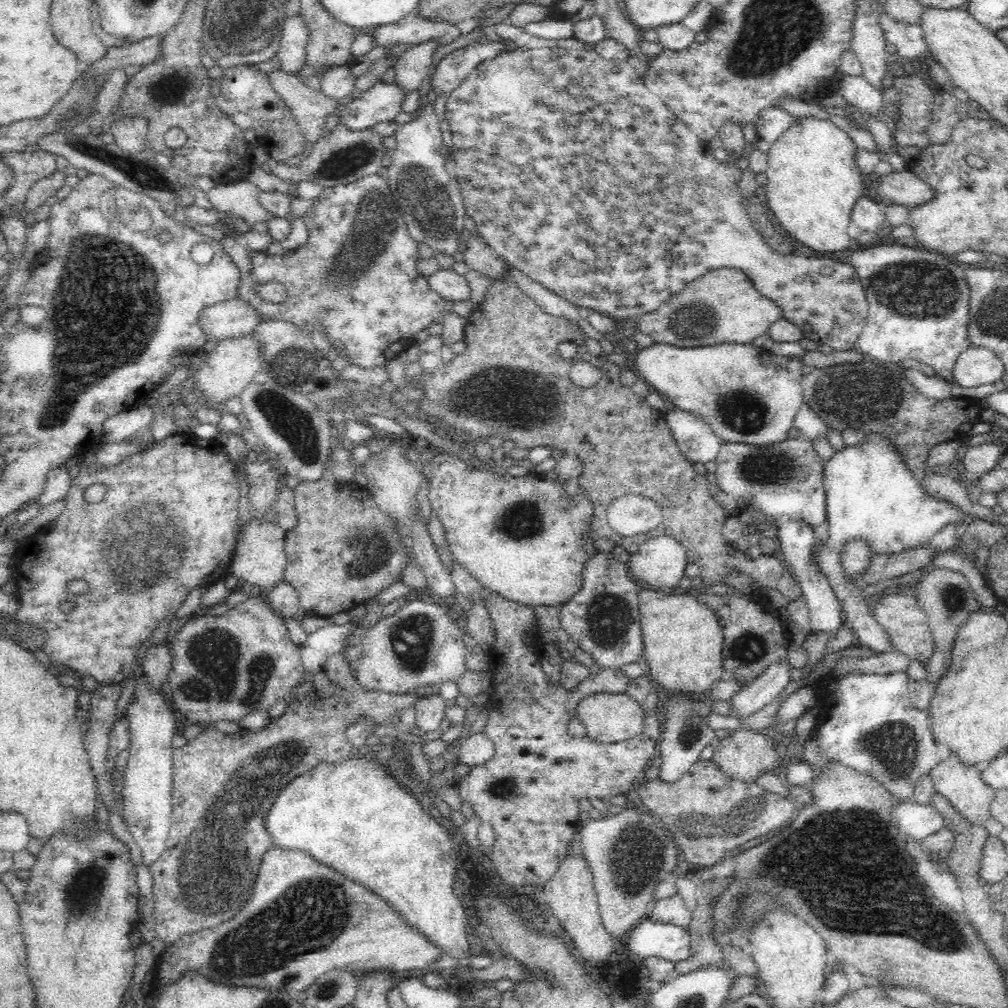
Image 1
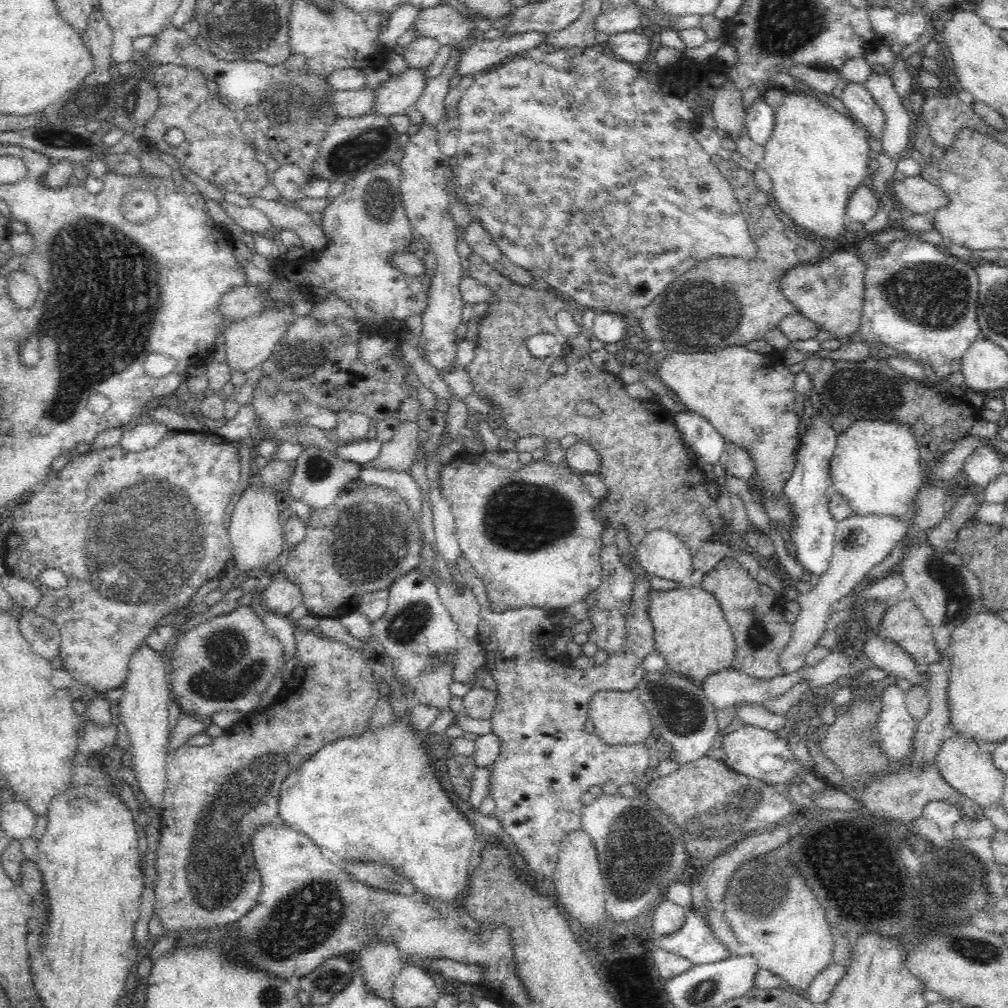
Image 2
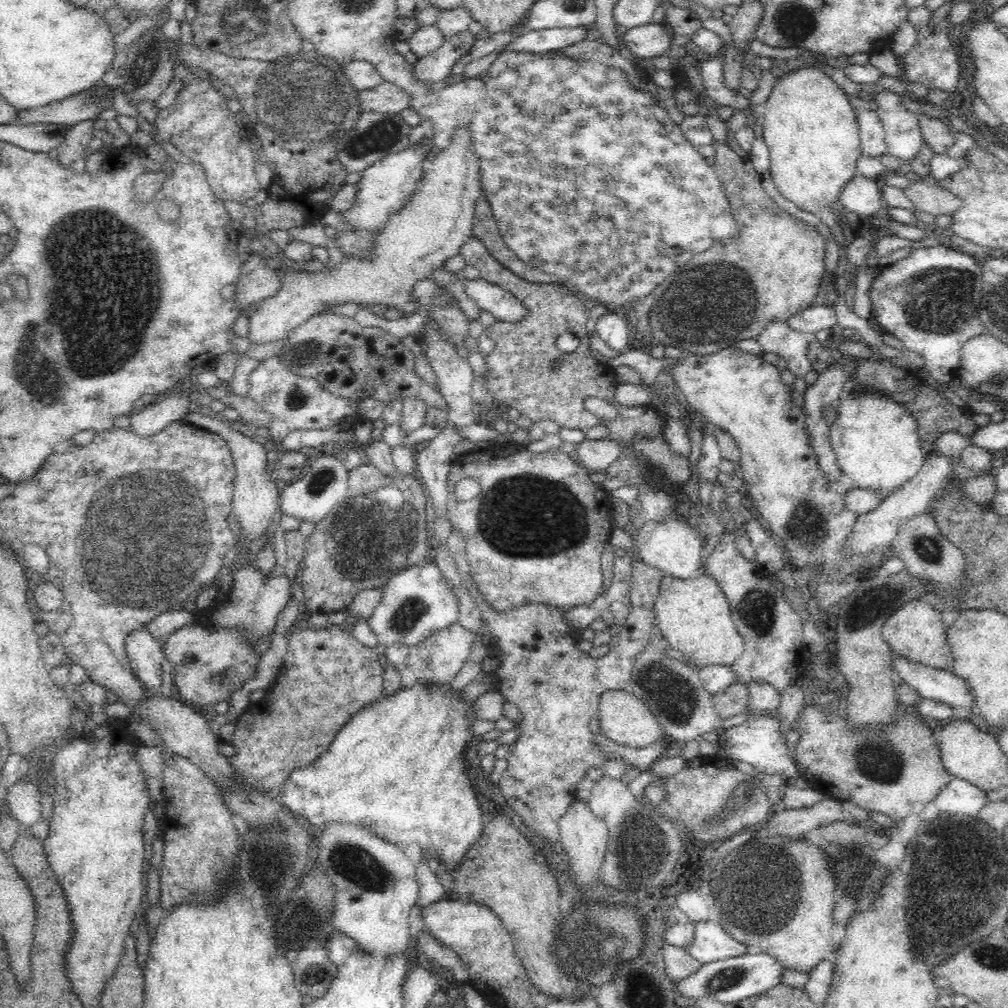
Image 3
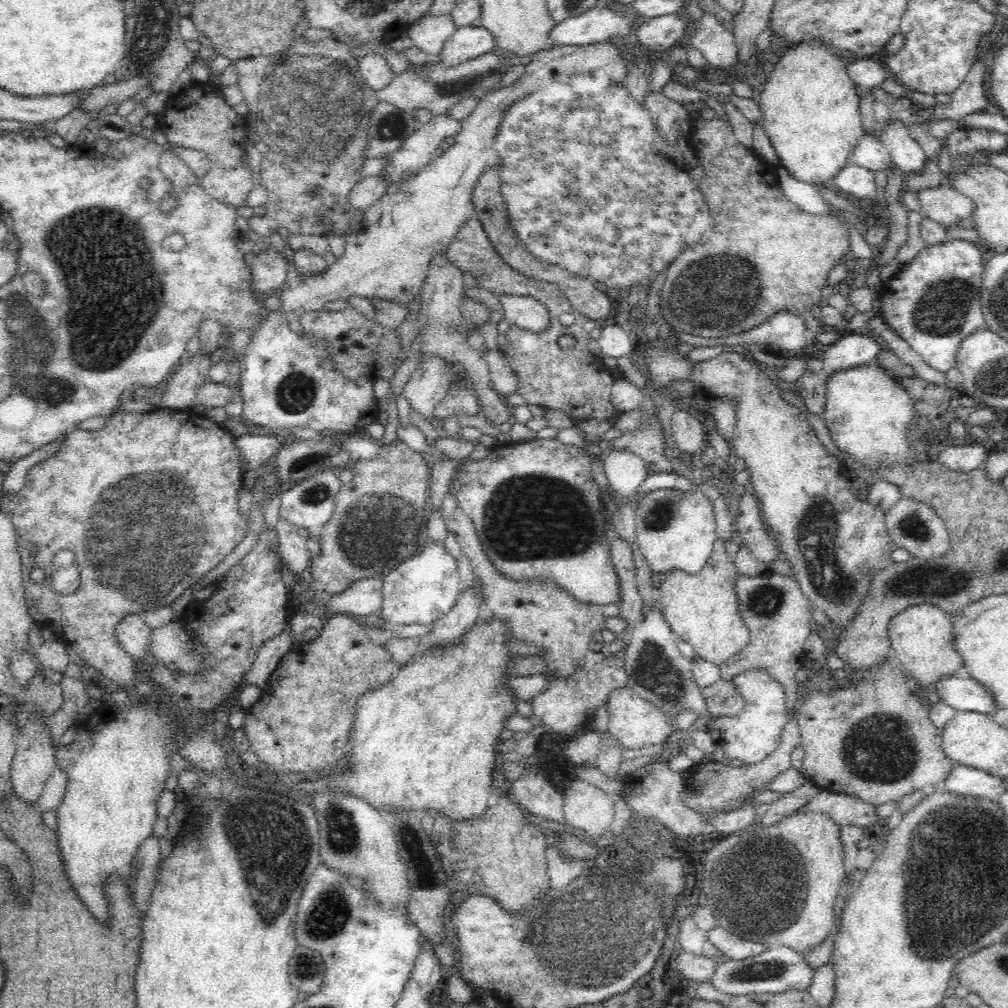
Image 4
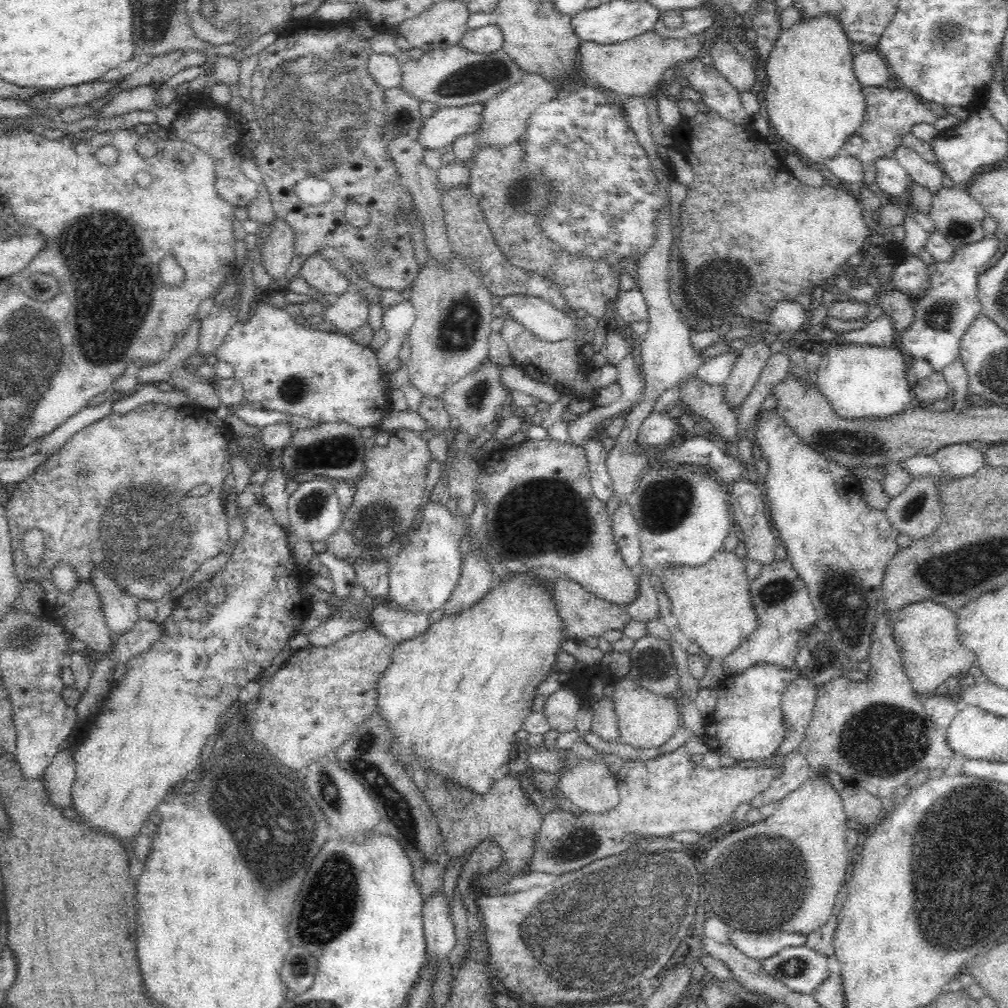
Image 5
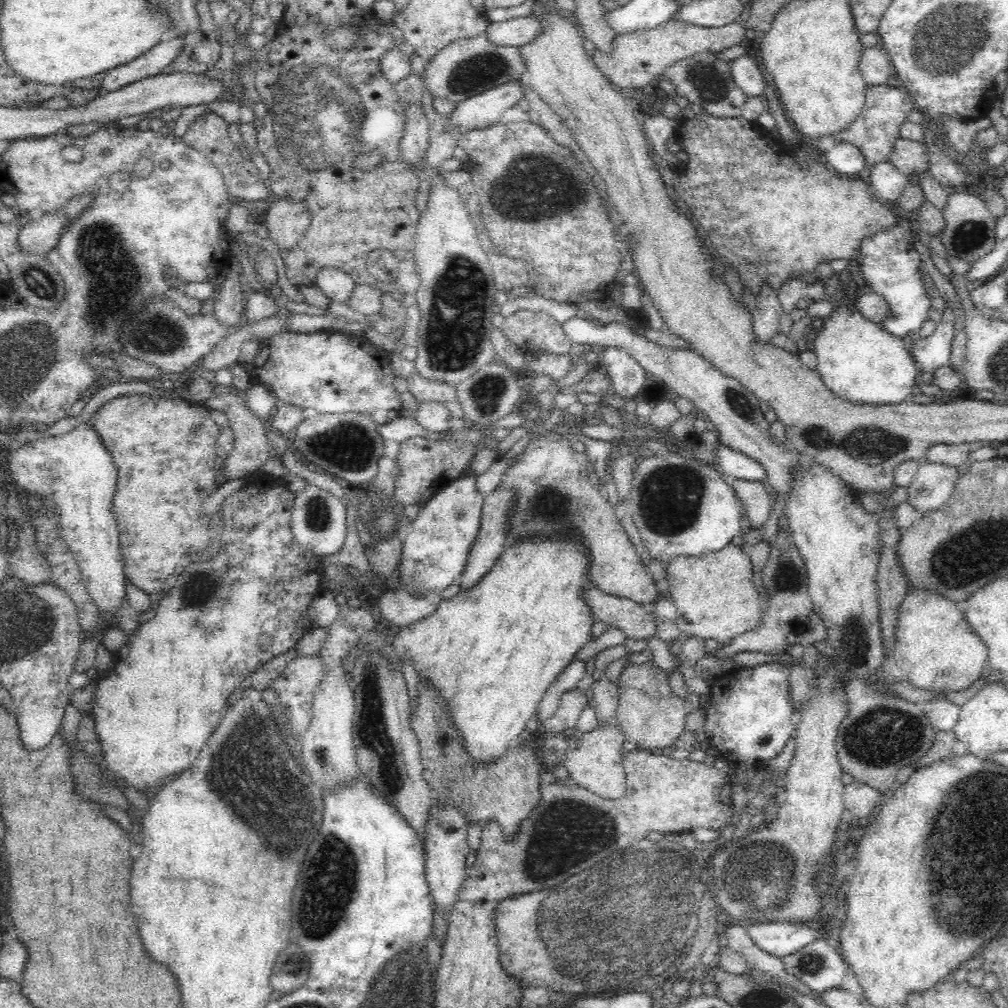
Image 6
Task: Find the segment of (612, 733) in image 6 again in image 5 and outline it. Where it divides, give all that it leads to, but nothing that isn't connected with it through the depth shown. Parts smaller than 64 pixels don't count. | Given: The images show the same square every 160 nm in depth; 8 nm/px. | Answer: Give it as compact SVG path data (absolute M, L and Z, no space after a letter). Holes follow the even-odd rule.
M601 756L583 759L579 765L560 774L558 791L584 813L612 810L621 797L621 786L614 774L602 763Z

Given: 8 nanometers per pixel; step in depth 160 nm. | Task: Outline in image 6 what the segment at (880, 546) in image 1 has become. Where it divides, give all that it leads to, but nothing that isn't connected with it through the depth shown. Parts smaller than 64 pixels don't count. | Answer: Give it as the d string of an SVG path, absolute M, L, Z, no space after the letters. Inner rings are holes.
M846 296L840 300L836 312L831 311L829 319L824 323L821 332L814 340L817 354L817 371L823 384L829 392L837 398L852 402L853 404L866 404L867 406L880 406L880 404L900 404L909 400L912 388L919 381L918 363L910 354L910 350L904 347L902 339L886 333L880 323L872 322L862 317L851 304L845 302Z

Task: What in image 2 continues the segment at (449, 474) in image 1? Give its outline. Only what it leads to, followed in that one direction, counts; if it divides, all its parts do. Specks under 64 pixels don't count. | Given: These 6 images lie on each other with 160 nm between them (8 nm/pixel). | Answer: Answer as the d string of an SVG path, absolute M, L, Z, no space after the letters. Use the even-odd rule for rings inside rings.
M452 460L450 464L443 466L439 474L438 483L440 483L442 497L450 504L450 511L452 511L452 515L455 518L456 539L458 540L461 554L466 557L466 560L473 566L476 574L486 583L489 601L494 610L524 607L565 610L574 602L582 601L585 596L588 596L590 592L594 592L600 586L602 574L600 556L603 547L601 534L605 528L599 509L602 502L596 502L596 499L584 487L580 479L581 474L572 471L564 462L554 465L534 460L526 468L522 468L518 472L509 472L492 464L486 464L483 461L472 464L472 462L456 462L456 460Z

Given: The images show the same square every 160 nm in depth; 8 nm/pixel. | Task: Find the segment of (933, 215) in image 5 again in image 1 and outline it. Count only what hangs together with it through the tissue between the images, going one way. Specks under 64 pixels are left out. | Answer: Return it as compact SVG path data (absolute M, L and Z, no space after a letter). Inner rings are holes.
M894 169L891 173L880 175L876 184L878 186L872 191L882 200L890 200L893 204L902 204L908 208L934 199L929 184L908 170Z

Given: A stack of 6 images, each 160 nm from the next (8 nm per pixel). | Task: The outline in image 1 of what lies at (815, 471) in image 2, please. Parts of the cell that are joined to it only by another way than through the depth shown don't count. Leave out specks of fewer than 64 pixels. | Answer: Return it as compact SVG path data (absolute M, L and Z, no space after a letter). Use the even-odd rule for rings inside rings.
M798 520L781 521L775 527L773 534L777 543L780 543L780 558L797 577L801 591L805 596L811 626L810 632L826 633L828 638L834 637L838 628L846 621L842 621L842 608L834 596L834 591L830 589L828 579L822 573L818 573L810 561L812 560L812 546L819 541L814 534L814 528L811 528L806 522L799 522Z

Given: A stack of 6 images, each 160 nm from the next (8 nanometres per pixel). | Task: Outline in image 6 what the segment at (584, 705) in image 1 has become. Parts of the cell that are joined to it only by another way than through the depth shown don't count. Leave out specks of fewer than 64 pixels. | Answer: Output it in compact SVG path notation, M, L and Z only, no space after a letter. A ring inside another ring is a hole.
M652 662L630 665L624 668L616 685L619 692L616 723L624 732L626 740L636 743L643 750L671 746L684 731L689 708L684 699L672 692L669 674Z

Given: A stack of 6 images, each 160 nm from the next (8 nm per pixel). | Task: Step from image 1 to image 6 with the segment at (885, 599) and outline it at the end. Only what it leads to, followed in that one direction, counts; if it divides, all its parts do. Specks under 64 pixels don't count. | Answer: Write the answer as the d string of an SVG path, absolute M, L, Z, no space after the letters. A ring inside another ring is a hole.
M909 591L899 606L893 658L913 688L935 692L958 691L970 687L986 664L988 649L968 628L964 614L954 602L934 591Z

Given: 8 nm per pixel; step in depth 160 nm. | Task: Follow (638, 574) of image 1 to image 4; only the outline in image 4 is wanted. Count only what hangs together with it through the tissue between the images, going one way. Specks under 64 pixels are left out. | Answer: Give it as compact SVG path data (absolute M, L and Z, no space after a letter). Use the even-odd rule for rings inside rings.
M660 488L638 496L634 505L638 546L653 573L665 575L672 569L680 569L698 574L706 566L717 535L712 503L700 489L684 493Z

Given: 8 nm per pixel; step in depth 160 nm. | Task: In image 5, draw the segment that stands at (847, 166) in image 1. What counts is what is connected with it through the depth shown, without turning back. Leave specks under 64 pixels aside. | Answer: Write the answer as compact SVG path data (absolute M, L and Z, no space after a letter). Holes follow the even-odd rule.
M834 15L801 19L791 28L782 29L779 37L766 62L768 84L764 103L769 125L776 130L775 135L789 152L801 156L811 166L825 164L843 152L845 142L862 124L865 113L863 86L852 68L855 57L850 51L851 42Z

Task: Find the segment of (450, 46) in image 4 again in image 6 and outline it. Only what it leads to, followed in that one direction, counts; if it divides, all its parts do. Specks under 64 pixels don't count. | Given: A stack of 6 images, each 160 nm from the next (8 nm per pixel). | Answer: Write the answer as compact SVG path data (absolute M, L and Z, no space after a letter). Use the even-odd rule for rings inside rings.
M515 17L500 22L491 22L486 28L487 40L495 46L520 47L531 42L540 32L536 17Z

